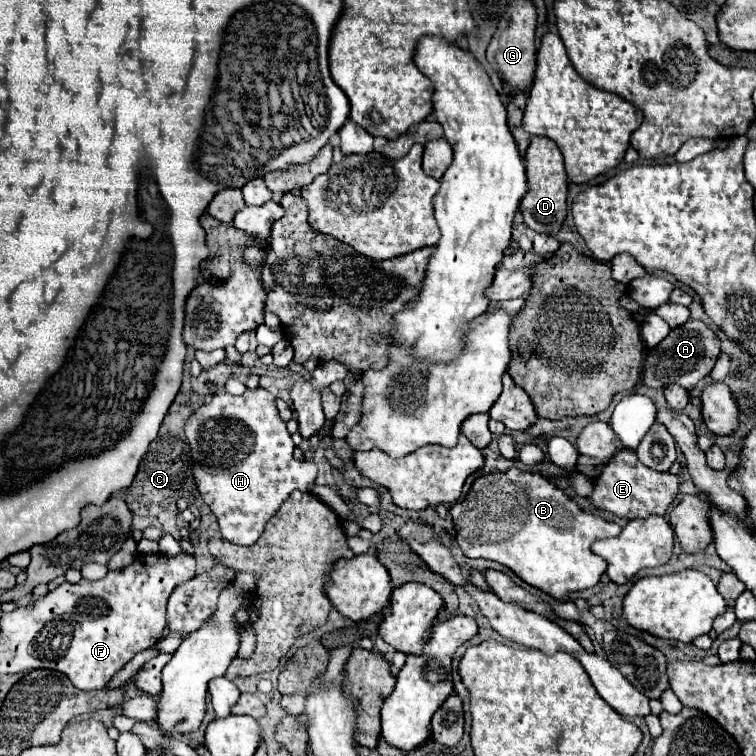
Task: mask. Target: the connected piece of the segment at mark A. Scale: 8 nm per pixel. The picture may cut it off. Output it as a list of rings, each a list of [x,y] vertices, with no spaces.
[[[690,319],[688,323],[672,329],[670,335],[656,349],[648,351],[648,355],[644,359],[642,381],[648,387],[656,387],[656,373],[660,373],[660,385],[662,387],[678,383],[684,389],[692,389],[700,379],[704,379],[712,371],[718,353],[720,353],[718,335],[706,323]]]

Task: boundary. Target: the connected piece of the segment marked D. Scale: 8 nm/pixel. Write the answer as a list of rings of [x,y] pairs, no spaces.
[[[532,137],[526,149],[526,175],[528,175],[528,193],[520,203],[520,213],[524,215],[526,227],[536,233],[556,235],[566,219],[566,195],[568,195],[568,177],[562,163],[562,153],[558,145],[546,137]]]

